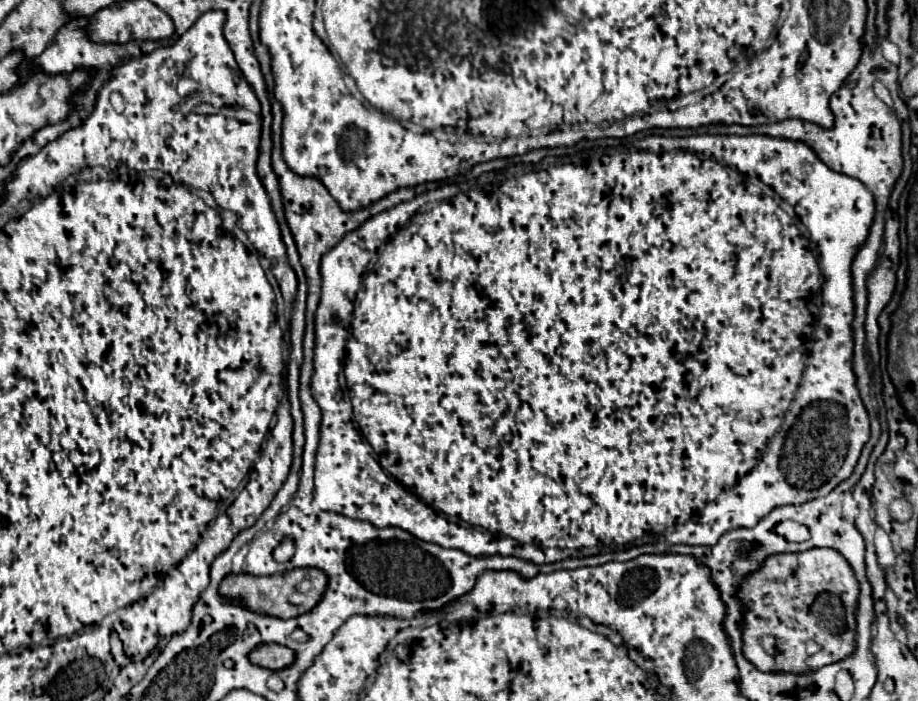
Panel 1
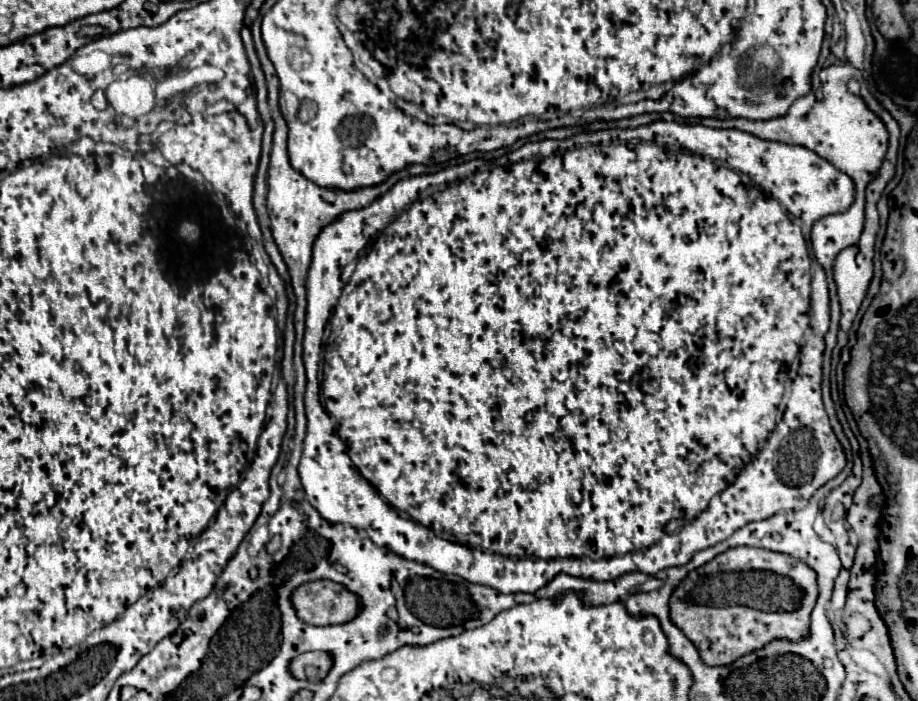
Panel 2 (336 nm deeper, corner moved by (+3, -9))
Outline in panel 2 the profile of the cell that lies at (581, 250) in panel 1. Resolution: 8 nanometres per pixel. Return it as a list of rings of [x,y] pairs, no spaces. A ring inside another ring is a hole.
[[[658,120],[658,122],[652,122],[652,124],[646,124],[646,126],[638,126],[638,128],[626,128],[626,130],[620,130],[620,128],[612,128],[612,130],[598,130],[598,132],[582,132],[582,134],[574,134],[574,136],[572,136],[572,138],[564,138],[564,140],[542,140],[542,142],[530,142],[530,144],[524,144],[524,146],[522,146],[522,148],[518,148],[518,150],[514,150],[514,152],[508,152],[508,154],[504,154],[504,156],[500,156],[500,158],[494,158],[494,160],[470,160],[470,162],[464,162],[464,164],[458,164],[458,166],[450,166],[450,168],[444,168],[444,170],[440,170],[440,172],[434,172],[434,174],[422,174],[422,176],[410,176],[410,178],[404,178],[404,180],[398,180],[398,182],[396,182],[396,184],[394,184],[394,186],[392,186],[392,188],[390,188],[390,190],[388,190],[388,192],[386,192],[386,194],[382,194],[382,196],[380,196],[380,198],[376,198],[376,200],[374,200],[374,202],[372,202],[372,204],[370,204],[370,206],[366,206],[366,208],[360,208],[360,210],[348,210],[348,212],[344,212],[344,214],[340,214],[340,216],[338,216],[338,218],[336,218],[336,220],[334,220],[334,222],[330,222],[330,224],[328,224],[328,226],[324,226],[324,228],[322,228],[322,230],[320,230],[320,234],[318,234],[318,236],[316,236],[316,240],[314,240],[314,248],[312,248],[312,264],[310,264],[310,272],[308,272],[308,280],[306,280],[306,298],[308,298],[308,308],[306,308],[306,334],[304,334],[304,366],[306,366],[306,378],[308,378],[308,384],[306,384],[306,394],[304,394],[304,404],[306,404],[306,418],[308,418],[308,428],[306,428],[306,438],[304,438],[304,450],[302,450],[302,458],[300,458],[300,464],[298,464],[298,474],[300,474],[300,478],[302,478],[302,486],[304,486],[304,492],[306,492],[306,498],[308,498],[308,502],[310,502],[310,504],[312,504],[312,506],[314,506],[314,508],[316,508],[316,510],[318,510],[318,512],[320,512],[320,516],[322,516],[322,518],[326,518],[326,520],[330,520],[330,522],[342,522],[342,524],[350,524],[350,526],[354,526],[354,528],[362,528],[362,530],[366,530],[366,532],[368,532],[368,538],[370,538],[370,540],[372,540],[372,542],[374,542],[374,544],[376,544],[376,546],[384,546],[384,548],[388,548],[388,550],[390,550],[390,552],[394,552],[394,554],[398,554],[398,556],[402,556],[402,558],[406,558],[406,560],[416,560],[416,562],[420,562],[420,564],[426,564],[426,566],[430,566],[430,568],[434,568],[434,570],[438,570],[438,572],[444,572],[444,574],[456,574],[456,576],[462,576],[462,578],[464,578],[464,580],[468,580],[468,582],[476,582],[476,584],[484,584],[484,586],[492,586],[492,588],[496,588],[496,590],[500,590],[500,592],[502,592],[502,594],[516,594],[516,592],[536,592],[536,590],[538,590],[538,588],[542,588],[542,586],[546,586],[546,584],[548,584],[548,582],[550,582],[550,580],[552,580],[552,578],[554,578],[554,576],[558,576],[558,574],[562,574],[562,572],[564,572],[564,574],[568,574],[568,576],[576,576],[576,578],[588,578],[588,580],[596,580],[596,582],[608,582],[608,580],[616,580],[616,578],[618,578],[618,576],[622,576],[622,574],[626,574],[626,572],[642,572],[642,574],[648,574],[648,576],[654,576],[654,574],[656,574],[656,572],[660,572],[660,570],[664,570],[664,568],[672,568],[672,566],[682,566],[682,564],[684,564],[684,562],[688,562],[688,558],[692,558],[692,554],[696,554],[696,552],[700,552],[700,550],[704,550],[704,548],[710,548],[710,546],[714,546],[714,544],[718,544],[718,542],[722,542],[722,540],[726,540],[726,538],[728,538],[728,536],[732,536],[732,534],[734,534],[734,532],[736,532],[736,530],[740,530],[740,528],[742,528],[742,526],[746,526],[746,524],[748,524],[748,522],[754,522],[754,520],[766,520],[766,518],[770,518],[770,516],[774,516],[774,514],[776,514],[776,512],[780,512],[780,510],[800,510],[800,508],[806,508],[806,504],[808,504],[808,500],[810,500],[810,496],[812,496],[812,494],[814,494],[814,492],[816,492],[816,490],[818,490],[818,488],[820,488],[820,486],[822,486],[822,484],[826,484],[826,482],[828,482],[828,480],[832,480],[832,478],[834,478],[834,476],[836,476],[836,474],[838,474],[838,472],[840,472],[840,470],[842,470],[842,468],[844,468],[844,466],[846,466],[846,456],[844,456],[844,452],[842,452],[842,446],[840,446],[840,442],[838,442],[838,440],[836,440],[836,436],[834,436],[834,434],[832,434],[832,428],[830,428],[830,424],[828,424],[828,416],[826,416],[826,412],[824,412],[824,408],[822,408],[822,391],[821,391],[821,383],[822,383],[822,352],[824,352],[824,334],[826,334],[826,332],[828,332],[828,324],[830,324],[830,308],[828,308],[828,286],[826,286],[826,274],[824,274],[824,270],[814,270],[814,272],[812,272],[812,282],[811,282],[811,295],[810,295],[810,256],[808,256],[808,248],[806,248],[806,240],[805,240],[805,239],[804,239],[804,237],[803,237],[803,232],[810,232],[810,230],[811,230],[811,228],[812,228],[812,225],[813,225],[813,224],[814,224],[814,223],[812,223],[812,222],[815,222],[815,221],[816,221],[816,220],[818,220],[818,219],[820,219],[820,218],[822,218],[822,216],[824,216],[824,214],[834,214],[834,212],[844,212],[844,210],[848,210],[848,206],[850,206],[850,204],[852,204],[852,202],[854,202],[854,182],[852,182],[852,180],[850,180],[850,178],[848,178],[848,176],[846,176],[846,174],[844,174],[844,172],[840,172],[840,170],[836,170],[836,168],[834,168],[834,166],[832,166],[832,164],[830,164],[830,162],[828,162],[828,160],[824,160],[824,158],[820,158],[820,156],[818,156],[818,154],[814,154],[814,152],[812,152],[812,150],[808,150],[808,148],[804,148],[804,146],[790,146],[790,144],[782,144],[782,142],[768,142],[768,140],[762,140],[762,138],[756,138],[756,136],[752,136],[752,134],[748,134],[748,132],[740,132],[740,130],[718,130],[718,128],[708,128],[708,126],[702,126],[702,124],[678,124],[678,122],[664,122],[664,120]],[[682,146],[684,146],[684,148],[682,148]],[[360,250],[362,250],[362,252],[360,252]],[[358,254],[360,254],[360,258],[358,258]],[[356,258],[358,258],[358,262],[356,262]],[[352,266],[354,266],[354,272],[352,272]],[[344,270],[346,270],[346,274],[342,274],[342,272],[344,272]],[[348,274],[352,274],[352,276],[350,276],[350,278],[348,278]],[[344,282],[346,282],[346,286],[344,286]],[[340,290],[342,290],[342,294],[340,294]],[[390,292],[392,292],[392,294],[390,294]],[[412,296],[414,296],[414,298],[416,298],[416,302],[414,302],[414,298],[412,298]],[[336,298],[338,298],[338,302],[336,302]],[[334,306],[336,306],[336,310],[334,310]],[[808,308],[810,308],[810,314],[808,314]],[[332,310],[334,310],[334,314],[332,314]],[[330,316],[332,316],[332,320],[330,320],[330,336],[328,336],[328,340],[326,340],[326,346],[324,346],[324,366],[322,366],[322,370],[324,370],[324,376],[322,376],[322,396],[324,396],[324,406],[326,406],[326,410],[328,410],[328,412],[330,412],[330,414],[332,414],[332,416],[334,416],[334,418],[336,418],[336,420],[334,420],[334,418],[332,418],[332,416],[330,416],[330,414],[328,414],[328,412],[326,412],[326,410],[324,410],[324,406],[322,406],[322,402],[320,402],[320,382],[318,382],[318,364],[320,364],[320,350],[322,350],[322,334],[324,334],[324,328],[326,328],[326,322],[328,322],[328,318],[330,318]],[[808,316],[810,316],[810,330],[812,330],[812,334],[810,334],[810,336],[808,336],[808,339],[807,339],[807,341],[806,341],[806,340],[804,340],[804,342],[806,342],[806,343],[805,343],[805,344],[802,344],[802,348],[800,348],[800,342],[802,342],[802,336],[804,336],[804,330],[806,330],[806,328],[808,328]],[[816,340],[818,340],[818,342],[820,342],[820,349],[815,349],[815,348],[814,348],[814,347],[813,347],[813,346],[812,346],[812,342],[816,342]],[[380,352],[382,352],[382,354],[380,354]],[[798,352],[800,352],[800,354],[798,354]],[[796,356],[800,356],[800,366],[798,366],[798,374],[796,374],[796,378],[794,378],[794,382],[792,382],[792,394],[790,394],[790,398],[788,398],[788,404],[786,404],[786,410],[784,410],[784,414],[782,414],[782,420],[780,420],[780,422],[778,422],[778,424],[776,424],[776,410],[778,410],[778,406],[780,406],[780,398],[782,398],[782,392],[784,392],[784,382],[786,382],[786,378],[788,378],[788,370],[790,370],[790,364],[792,364],[792,360],[794,360],[794,358],[796,358]],[[398,386],[400,386],[400,388],[402,388],[402,390],[404,390],[404,396],[402,396],[402,390],[400,390],[400,388],[398,388]],[[406,394],[408,394],[408,396],[410,396],[410,398],[408,398],[408,396],[406,396]],[[336,422],[338,422],[338,434],[336,434]],[[772,426],[776,426],[776,434],[778,434],[778,446],[768,446],[768,442],[770,442],[770,432],[774,432],[774,430],[772,430]],[[340,438],[342,438],[342,442],[340,442]],[[764,438],[768,438],[768,440],[766,440],[766,444],[764,444]],[[680,442],[682,442],[682,446],[680,446]],[[344,444],[346,444],[346,446],[348,446],[348,452],[346,452],[346,446],[344,446]],[[762,444],[764,444],[764,446],[762,446]],[[760,446],[762,446],[762,448],[760,448]],[[758,450],[760,450],[760,452],[758,452]],[[756,454],[758,454],[758,456],[756,456]],[[348,456],[350,456],[350,458],[352,458],[352,460],[350,460],[350,458],[348,458]],[[786,460],[788,460],[788,462],[786,462]],[[352,462],[354,462],[354,466],[356,466],[356,468],[358,468],[358,470],[360,470],[360,472],[358,472],[358,470],[356,470],[356,468],[354,468],[354,466],[352,466]],[[744,466],[746,466],[746,470],[744,470]],[[370,482],[372,482],[372,486],[374,486],[374,488],[376,488],[376,490],[380,490],[380,494],[382,494],[382,496],[384,496],[384,498],[386,498],[386,500],[388,500],[388,502],[390,502],[390,504],[392,504],[392,506],[394,506],[394,508],[396,508],[396,510],[402,510],[402,512],[406,512],[406,514],[408,514],[408,516],[410,516],[410,518],[412,518],[412,520],[410,520],[410,518],[402,518],[402,516],[400,516],[400,514],[398,514],[398,512],[396,512],[396,510],[392,510],[392,506],[388,506],[388,504],[386,504],[386,502],[384,502],[384,500],[382,500],[382,498],[380,498],[380,494],[378,494],[378,492],[376,492],[376,490],[374,490],[374,488],[372,488],[372,486],[370,486]],[[418,522],[420,522],[420,524],[422,524],[422,526],[420,526],[420,524],[418,524]],[[424,534],[426,534],[426,536],[424,536]]]

